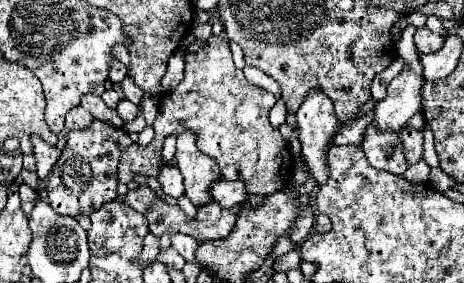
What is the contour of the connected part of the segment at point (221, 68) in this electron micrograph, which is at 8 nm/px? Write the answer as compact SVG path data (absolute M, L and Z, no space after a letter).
M216 35L208 39L206 49L186 53L184 61L186 69L180 85L158 99L158 117L152 125L156 131L154 141L146 147L132 145L122 151L118 179L128 183L134 173L156 178L160 169L162 141L168 135L192 131L196 135L198 149L218 163L222 179L242 179L250 195L272 195L288 185L292 177L292 155L278 129L268 123L268 111L274 107L276 97L246 81L244 73L232 63L228 41Z

